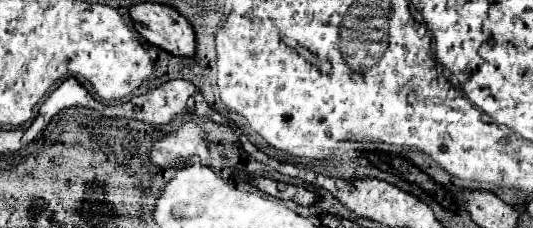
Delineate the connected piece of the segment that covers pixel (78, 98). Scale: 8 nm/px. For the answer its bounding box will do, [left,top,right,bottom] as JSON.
[40,78,98,122]

